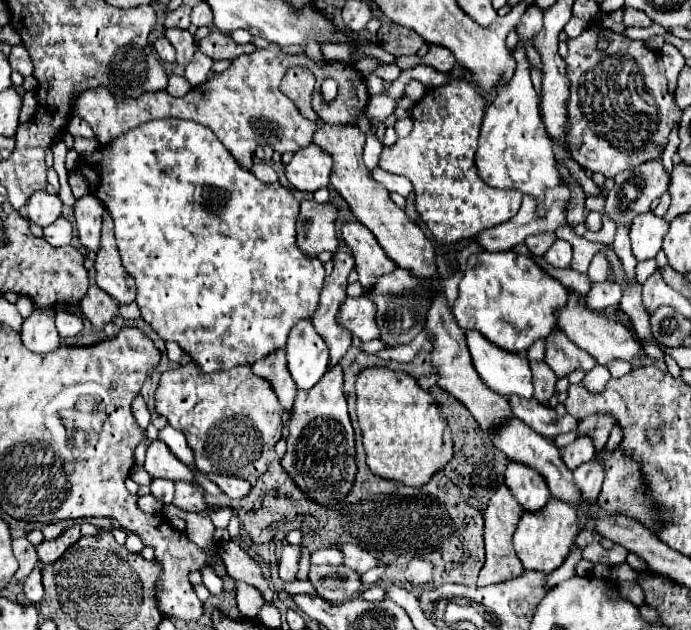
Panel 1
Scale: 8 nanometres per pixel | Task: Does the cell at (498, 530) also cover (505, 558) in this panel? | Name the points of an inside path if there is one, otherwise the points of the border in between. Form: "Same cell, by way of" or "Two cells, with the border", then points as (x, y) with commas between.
Same cell, by way of (508, 559)

